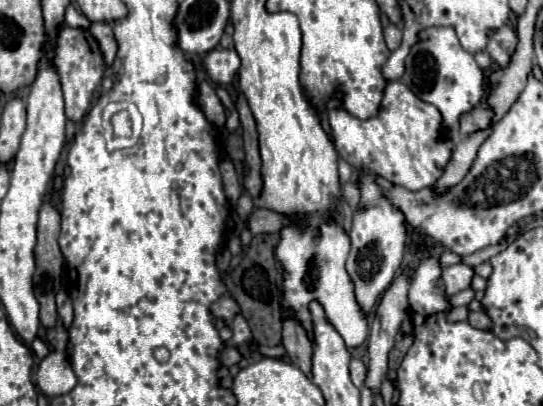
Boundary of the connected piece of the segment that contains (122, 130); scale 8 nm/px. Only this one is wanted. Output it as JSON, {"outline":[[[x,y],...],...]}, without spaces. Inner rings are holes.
{"outline":[[[119,110],[111,116],[111,130],[115,138],[131,138],[133,136],[133,122],[129,110]]]}

